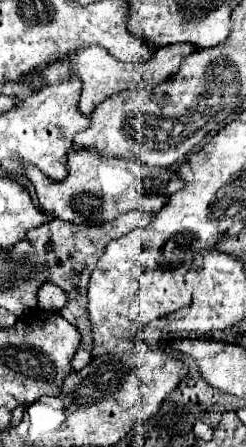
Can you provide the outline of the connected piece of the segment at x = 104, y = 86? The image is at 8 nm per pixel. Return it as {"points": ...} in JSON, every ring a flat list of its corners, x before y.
{"points":[[187,42,185,44,159,46,157,50,153,50,153,56,147,62,127,64,127,62,113,58,111,54,107,54,99,46,81,46,75,52,67,54,67,56,55,60,55,62,69,62,69,74,77,76,83,82,83,90,81,90,81,98,79,98,79,110,85,116,89,116,97,102,101,102,107,96,117,94,119,90,135,90,135,88,147,88,147,86,161,84,165,78,169,78,173,72,177,72,181,60,193,50,195,50,195,46,187,44]]}

